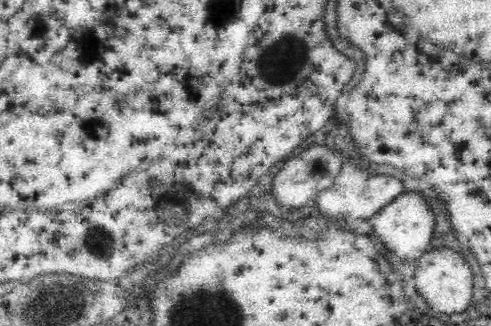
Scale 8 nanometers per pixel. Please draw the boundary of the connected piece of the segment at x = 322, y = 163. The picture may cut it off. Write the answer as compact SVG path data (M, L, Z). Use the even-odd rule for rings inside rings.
M319 144L292 156L295 158L287 160L285 166L281 166L279 174L275 174L273 178L273 196L281 209L293 210L311 202L322 190L328 189L334 183L344 163L335 149Z

